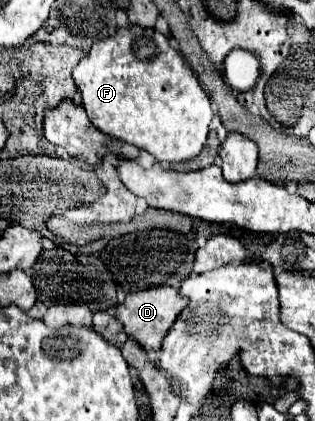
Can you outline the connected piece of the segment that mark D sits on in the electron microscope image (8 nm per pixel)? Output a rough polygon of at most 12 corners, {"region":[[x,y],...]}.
{"region":[[169,285],[128,293],[115,313],[157,361],[187,297]]}

